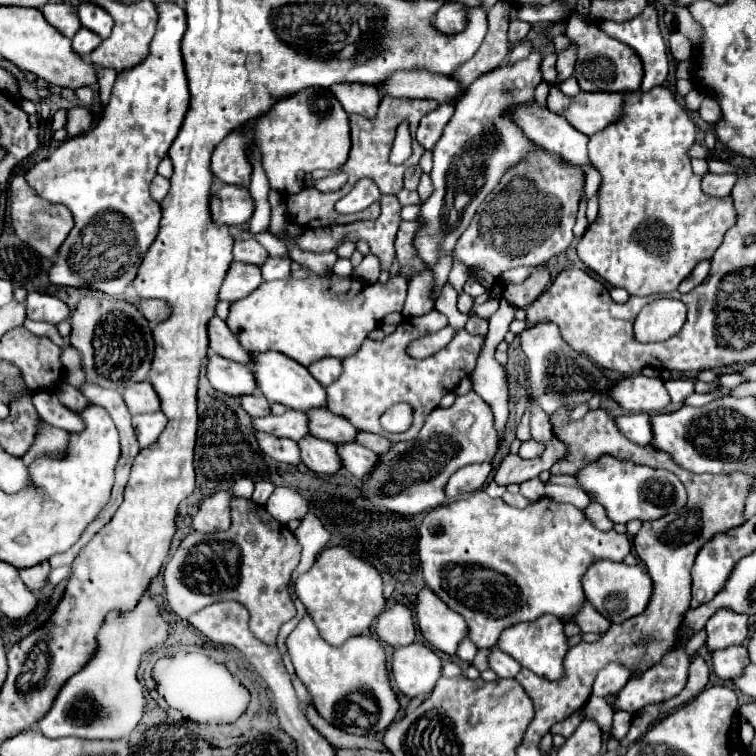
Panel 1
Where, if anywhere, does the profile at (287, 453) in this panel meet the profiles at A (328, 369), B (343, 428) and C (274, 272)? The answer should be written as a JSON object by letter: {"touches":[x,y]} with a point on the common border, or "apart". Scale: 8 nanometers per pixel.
{"A":"apart","B":"apart","C":"apart"}

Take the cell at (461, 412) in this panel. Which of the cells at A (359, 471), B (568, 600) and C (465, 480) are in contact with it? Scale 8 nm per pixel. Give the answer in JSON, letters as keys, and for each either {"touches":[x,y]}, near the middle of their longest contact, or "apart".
{"A":{"touches":[371,469]},"B":{"touches":[436,507]},"C":{"touches":[456,471]}}

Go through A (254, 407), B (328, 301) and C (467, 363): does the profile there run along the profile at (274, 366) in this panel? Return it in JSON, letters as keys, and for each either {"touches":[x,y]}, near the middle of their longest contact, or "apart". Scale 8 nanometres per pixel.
{"A":{"touches":[264,396]},"B":{"touches":[283,355]},"C":{"touches":[326,396]}}

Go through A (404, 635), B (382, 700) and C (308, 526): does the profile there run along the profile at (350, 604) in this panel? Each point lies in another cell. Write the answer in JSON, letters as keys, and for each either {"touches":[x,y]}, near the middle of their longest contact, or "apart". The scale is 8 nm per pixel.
{"A":{"touches":[378,615]},"B":{"touches":[324,639]},"C":{"touches":[311,566]}}

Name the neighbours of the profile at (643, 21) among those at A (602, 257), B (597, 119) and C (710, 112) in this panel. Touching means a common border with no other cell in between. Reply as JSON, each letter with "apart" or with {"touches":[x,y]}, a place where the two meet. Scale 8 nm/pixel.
{"A":{"touches":[651,88]},"B":"apart","C":"apart"}

